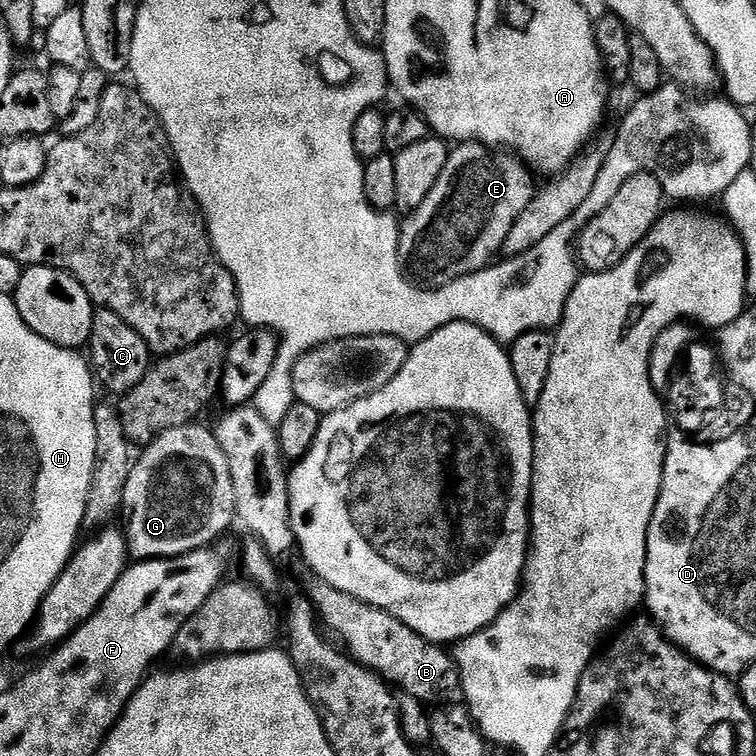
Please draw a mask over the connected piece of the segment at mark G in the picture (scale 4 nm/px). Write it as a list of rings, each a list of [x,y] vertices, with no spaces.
[[[199,423],[183,424],[174,430],[165,430],[160,435],[153,438],[152,443],[143,449],[144,452],[135,457],[132,469],[130,470],[130,478],[126,482],[126,490],[124,491],[124,506],[122,509],[122,517],[124,516],[124,524],[122,523],[122,531],[128,539],[128,554],[133,561],[142,560],[165,560],[171,556],[181,556],[187,552],[197,552],[199,548],[207,548],[215,545],[216,539],[227,530],[236,520],[236,507],[234,506],[234,478],[230,478],[230,462],[226,458],[226,454],[222,454],[222,446],[218,446],[216,441],[216,433],[211,427],[199,428]]]

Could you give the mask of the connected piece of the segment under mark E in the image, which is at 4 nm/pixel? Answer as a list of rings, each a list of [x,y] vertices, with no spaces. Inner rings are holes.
[[[475,142],[457,143],[449,151],[446,170],[434,182],[434,190],[430,190],[426,202],[418,210],[407,213],[400,224],[400,258],[411,279],[424,286],[439,286],[489,267],[501,255],[510,226],[514,226],[518,214],[530,206],[538,191],[532,179],[528,165],[507,151]]]

